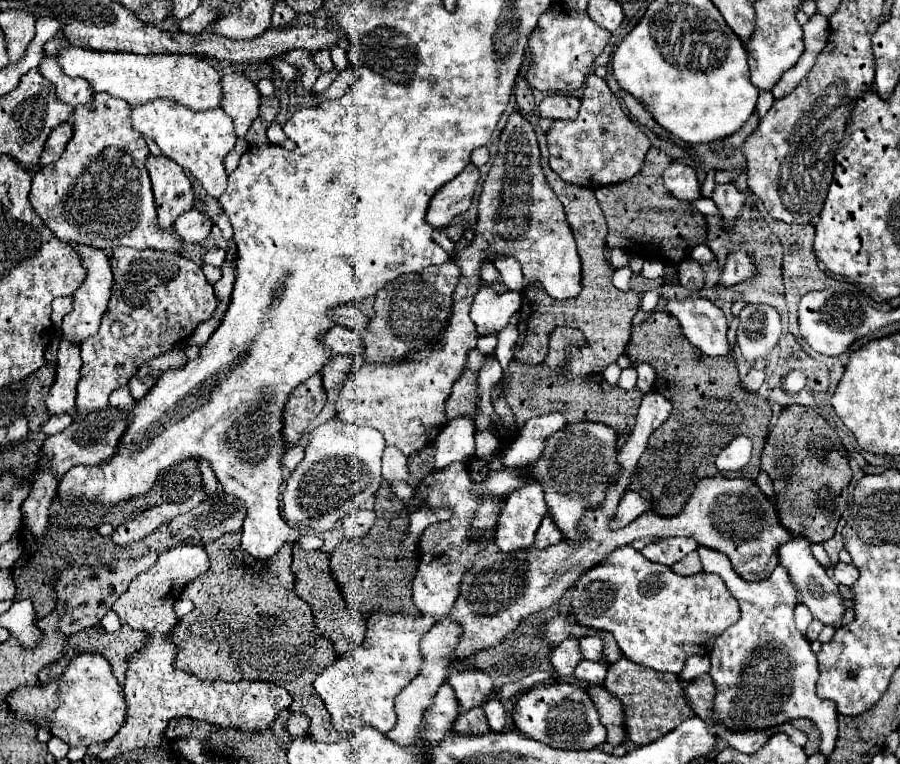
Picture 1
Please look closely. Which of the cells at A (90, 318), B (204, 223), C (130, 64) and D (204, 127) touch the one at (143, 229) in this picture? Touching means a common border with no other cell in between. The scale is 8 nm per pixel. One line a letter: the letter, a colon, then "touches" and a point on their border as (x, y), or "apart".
A: touches (90, 245)
B: touches (179, 235)
C: touches (114, 97)
D: touches (132, 126)

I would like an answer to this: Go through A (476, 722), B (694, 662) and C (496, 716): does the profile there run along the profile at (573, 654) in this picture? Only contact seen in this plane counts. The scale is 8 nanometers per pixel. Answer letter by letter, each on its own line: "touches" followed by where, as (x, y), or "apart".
A: apart
B: apart
C: apart

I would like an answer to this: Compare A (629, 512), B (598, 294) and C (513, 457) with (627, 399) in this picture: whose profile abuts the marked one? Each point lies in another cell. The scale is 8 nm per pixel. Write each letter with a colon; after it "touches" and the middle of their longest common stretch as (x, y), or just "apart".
A: apart
B: touches (568, 352)
C: touches (536, 417)

